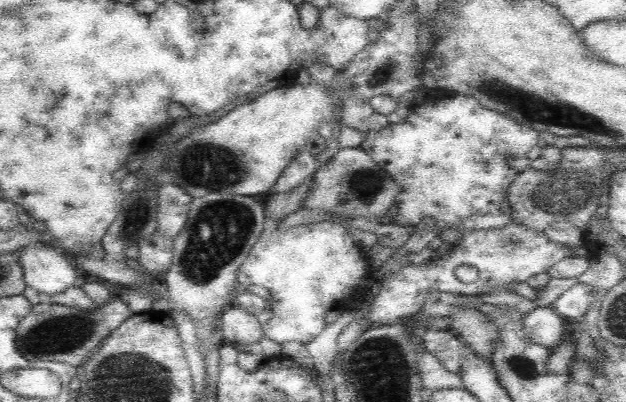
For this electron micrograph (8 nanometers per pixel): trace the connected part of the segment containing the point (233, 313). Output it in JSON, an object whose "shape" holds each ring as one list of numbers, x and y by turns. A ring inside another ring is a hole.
{"shape":[[231,304,219,314,221,344,245,344,255,346,265,336,259,316,249,314,245,308]]}

